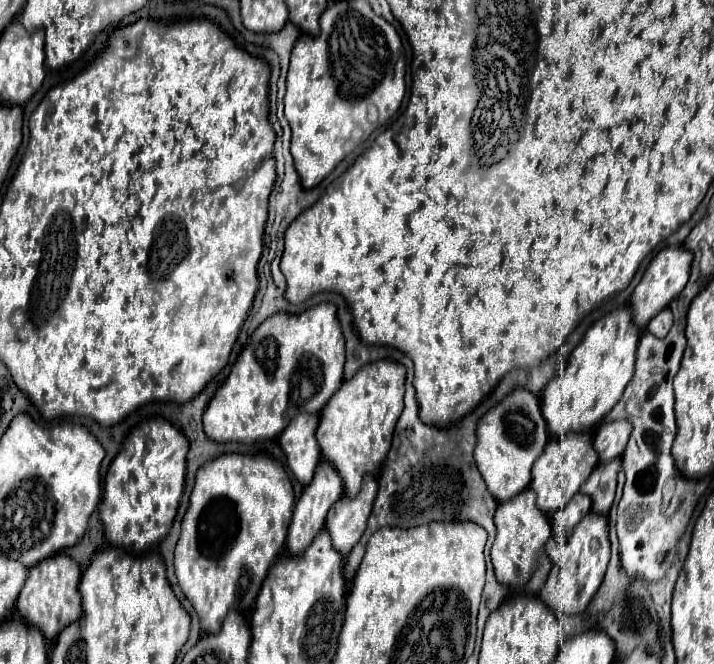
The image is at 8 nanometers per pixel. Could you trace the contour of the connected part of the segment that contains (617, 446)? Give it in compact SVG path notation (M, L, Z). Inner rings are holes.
M604 421L594 433L594 451L600 457L600 463L612 461L614 457L620 457L628 437L632 433L632 425L628 421Z

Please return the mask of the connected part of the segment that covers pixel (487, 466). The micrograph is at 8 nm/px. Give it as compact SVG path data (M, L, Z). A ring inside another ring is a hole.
M516 389L492 407L478 423L478 445L474 451L478 469L486 479L490 493L498 501L508 501L530 485L534 461L542 455L548 443L546 421L540 411L540 401L526 389Z

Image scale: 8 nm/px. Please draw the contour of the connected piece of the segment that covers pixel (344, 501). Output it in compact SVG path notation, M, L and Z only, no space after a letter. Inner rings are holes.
M366 477L362 481L362 491L354 497L342 497L338 499L326 519L326 531L332 537L332 545L334 549L346 559L350 549L360 541L364 529L366 529L366 521L370 517L374 499L376 499L376 481L374 477Z

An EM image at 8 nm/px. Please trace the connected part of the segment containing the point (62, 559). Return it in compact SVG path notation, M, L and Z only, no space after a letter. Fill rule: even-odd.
M54 555L54 557L48 557L46 561L40 561L36 567L30 569L28 573L28 579L20 591L20 597L18 597L18 611L22 615L22 619L28 623L28 625L34 625L36 629L42 631L42 635L46 639L56 639L58 633L78 621L78 617L82 617L82 597L78 593L78 581L82 577L82 569L80 565L68 557L68 555Z

